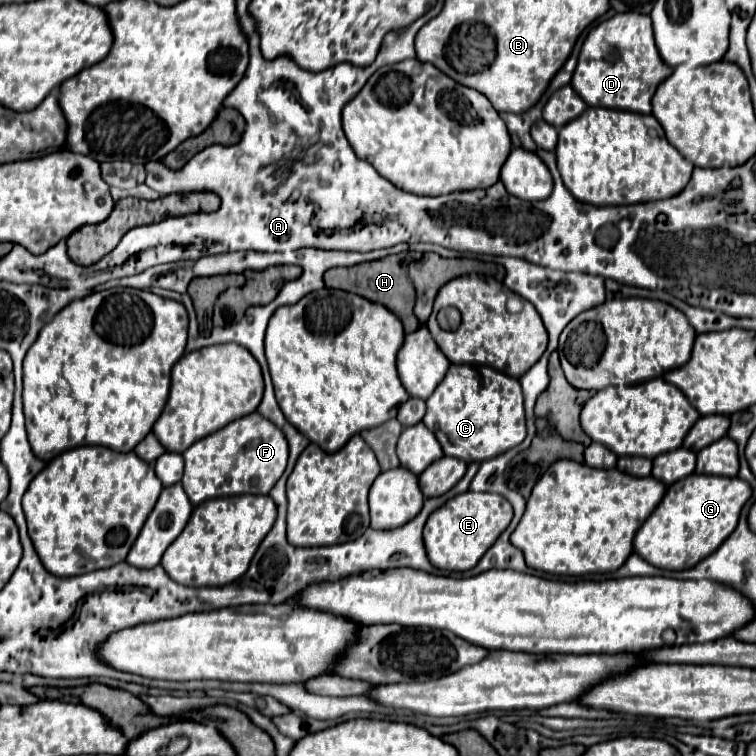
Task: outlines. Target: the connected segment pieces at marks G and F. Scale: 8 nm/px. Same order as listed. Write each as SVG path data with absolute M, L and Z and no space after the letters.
M689 475L669 485L663 501L641 525L635 535L633 549L647 563L683 571L695 567L699 561L709 557L737 527L743 505L751 497L751 487L739 477L715 477L715 475Z
M255 411L193 443L183 453L185 473L181 483L193 505L199 505L213 497L243 493L267 495L283 475L287 467L287 455L287 439L281 429Z

